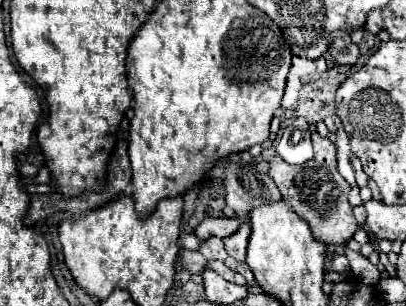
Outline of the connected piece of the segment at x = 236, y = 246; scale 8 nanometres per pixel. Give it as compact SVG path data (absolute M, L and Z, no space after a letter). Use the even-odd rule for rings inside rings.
M241 222L237 234L225 238L225 250L231 258L235 258L237 262L245 262L247 256L247 242L249 242L249 234L251 234L251 226L249 222Z

